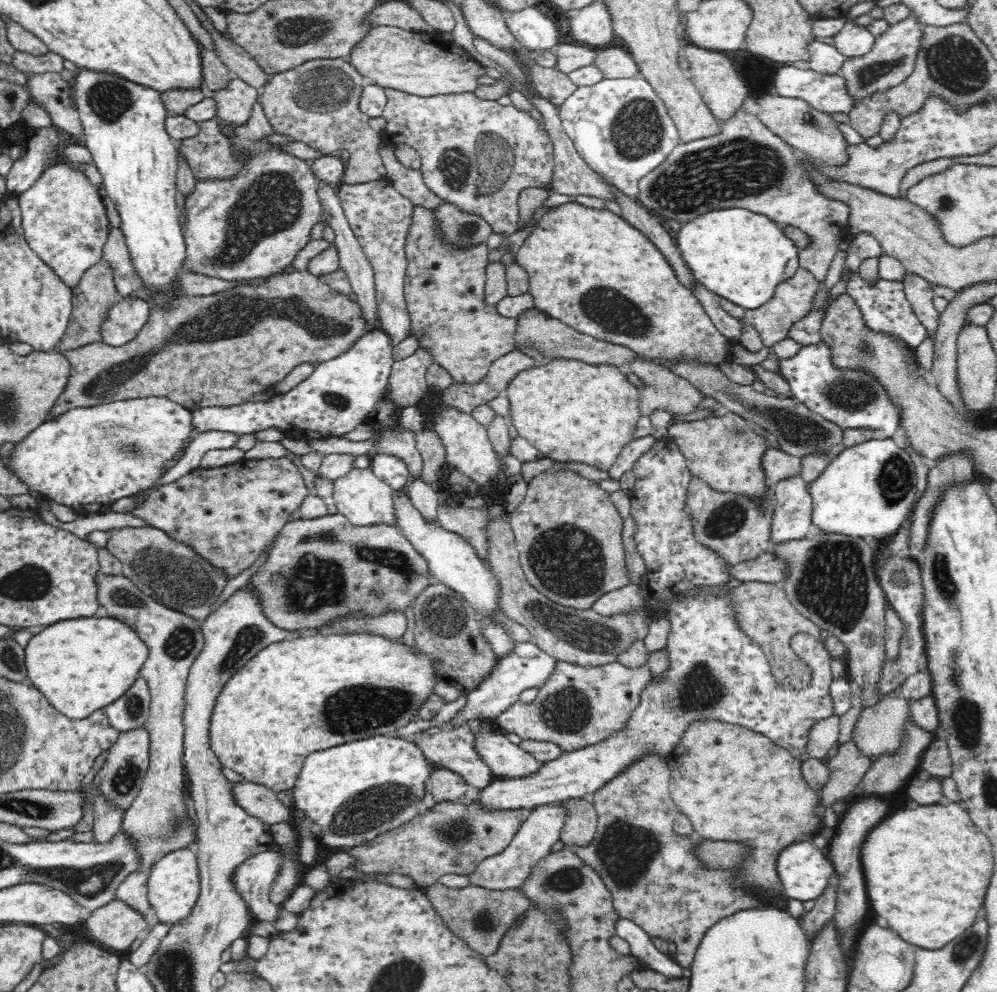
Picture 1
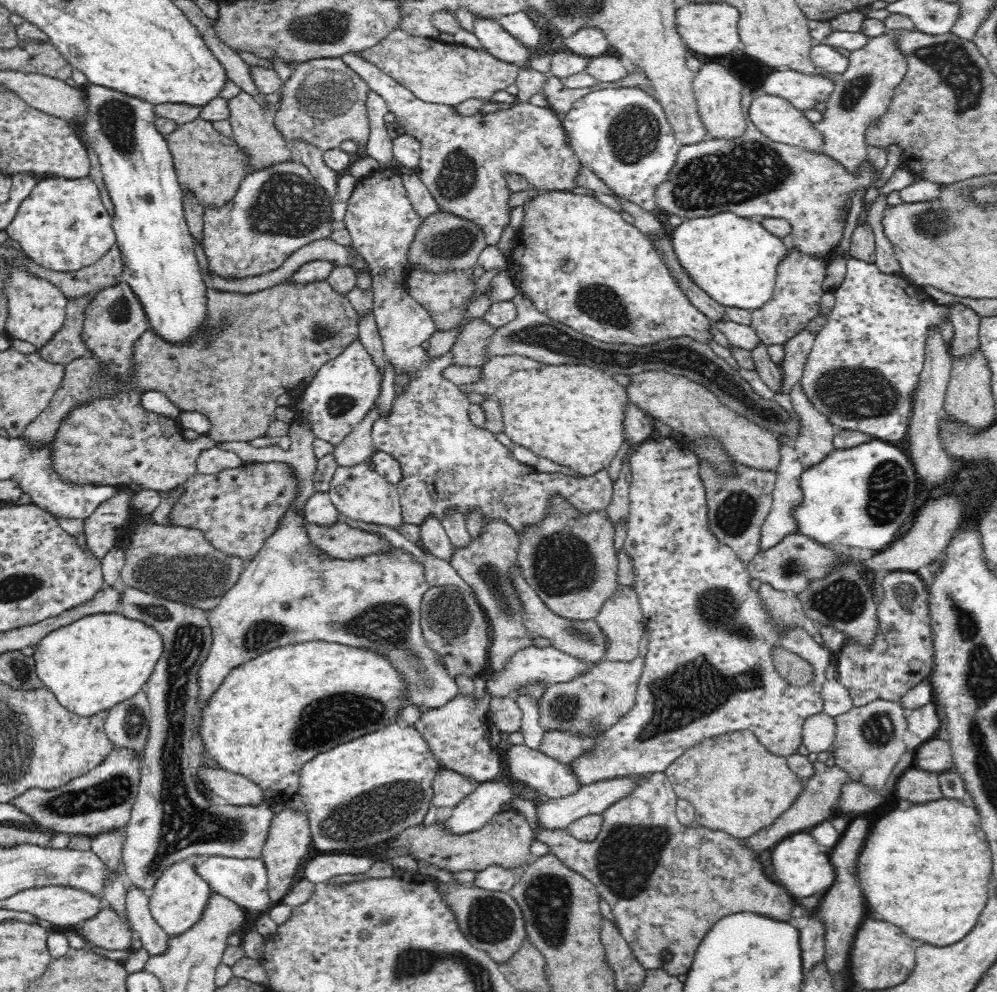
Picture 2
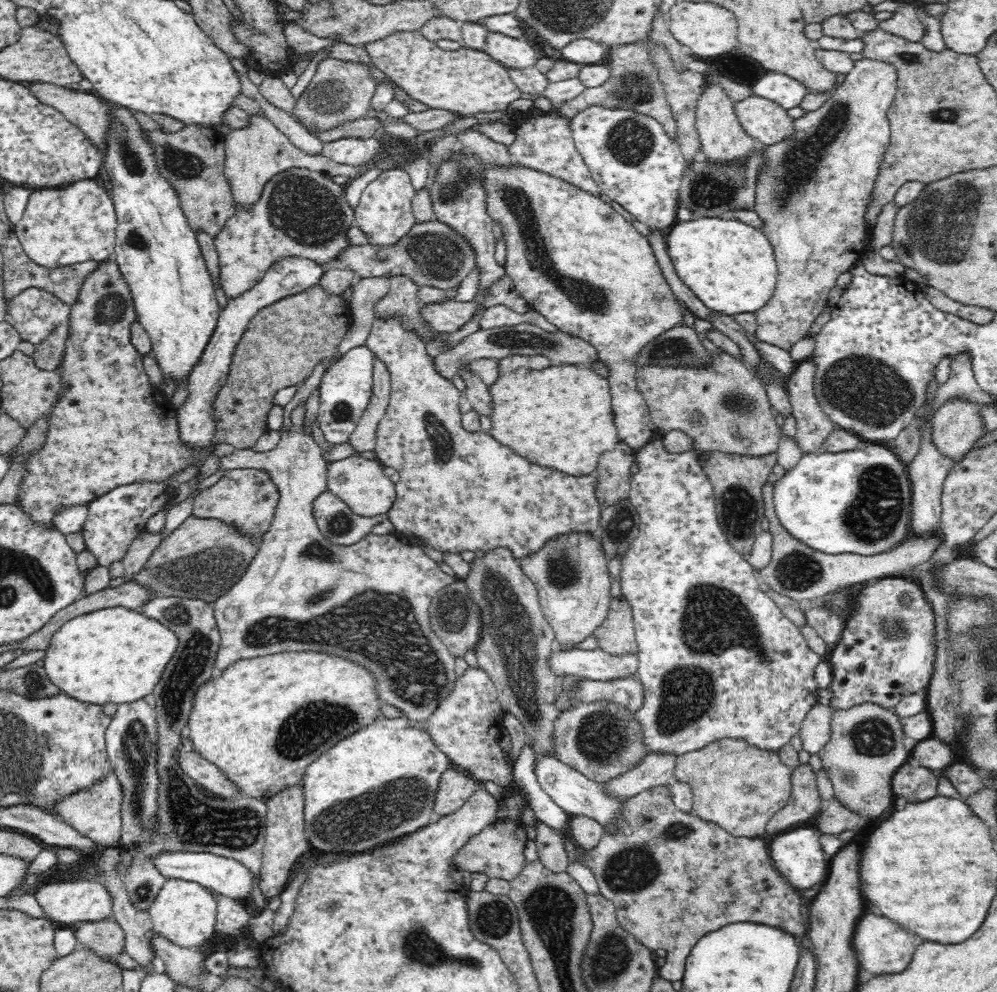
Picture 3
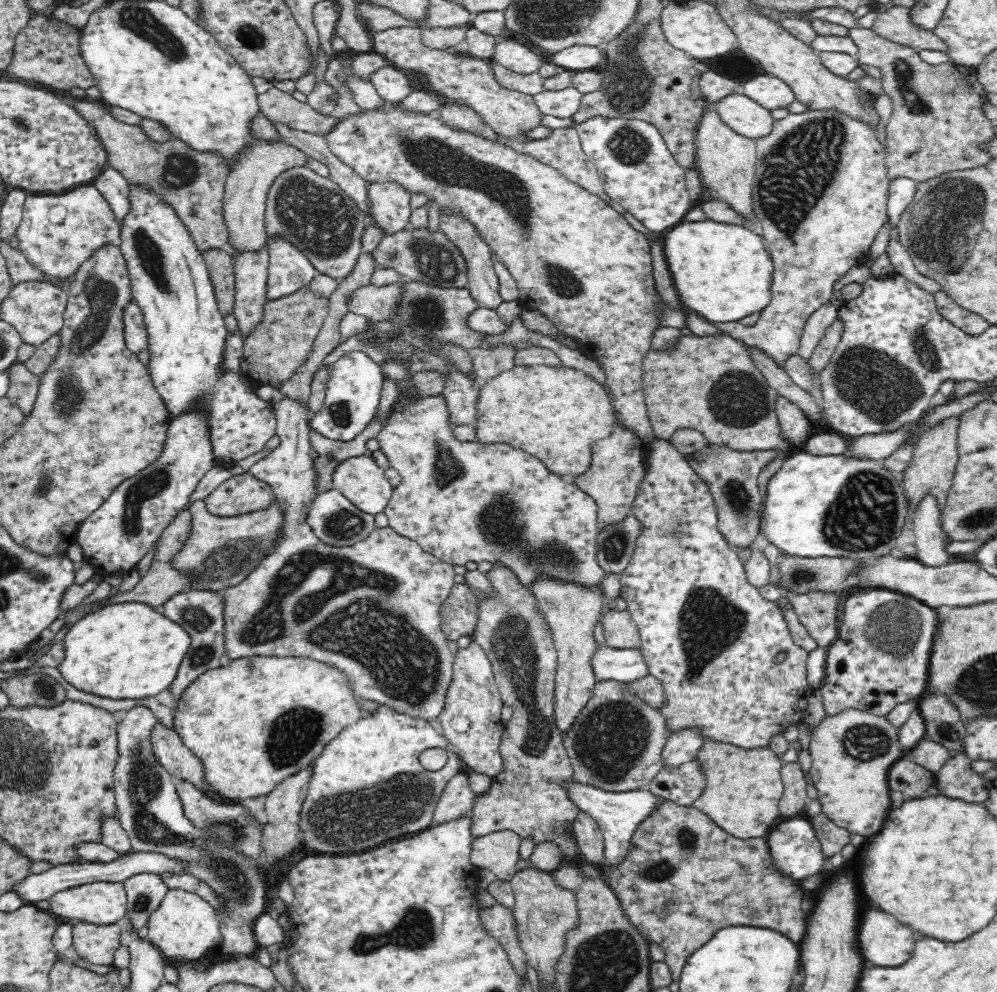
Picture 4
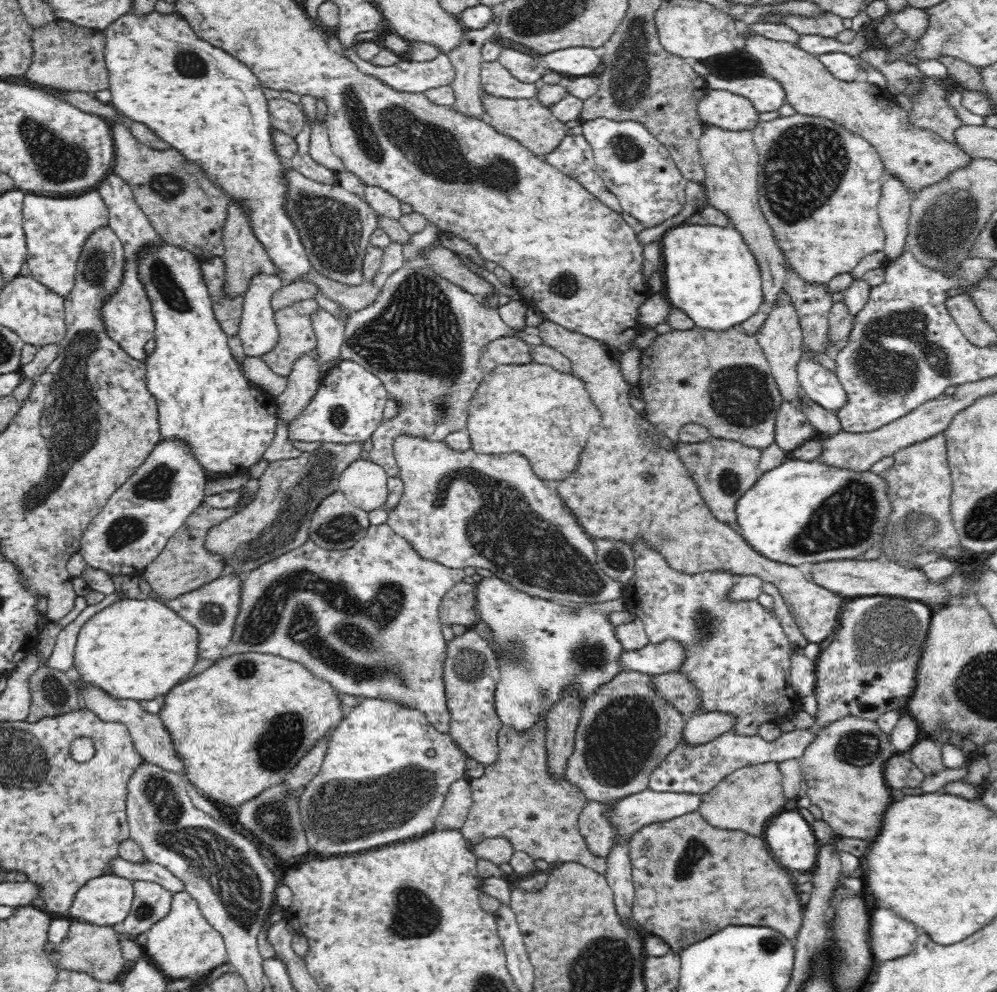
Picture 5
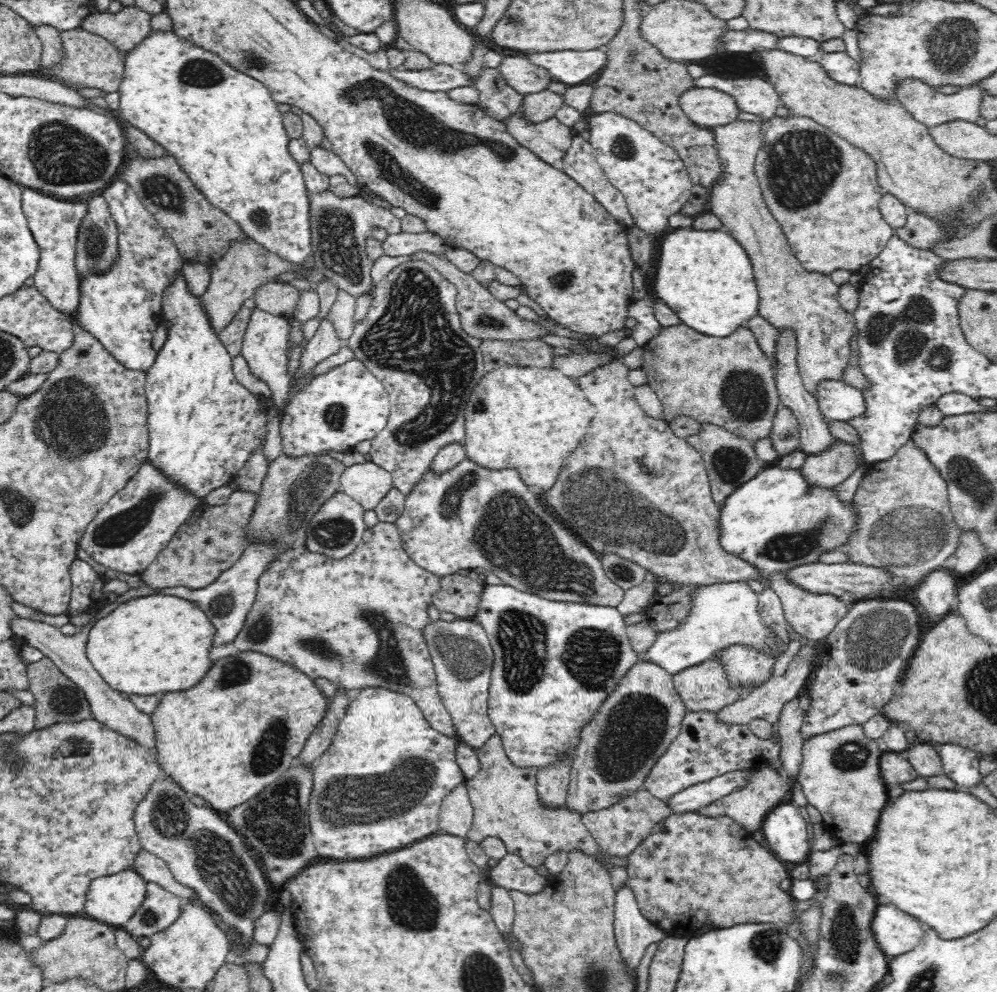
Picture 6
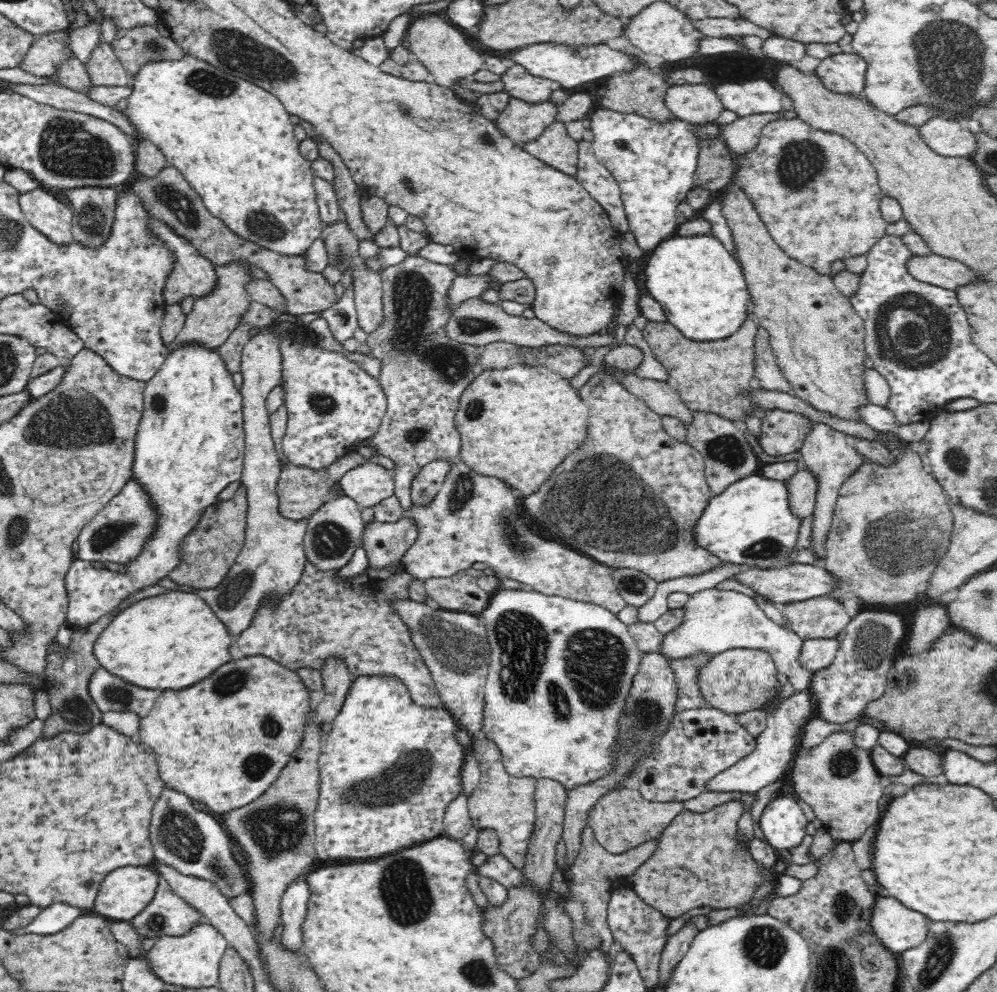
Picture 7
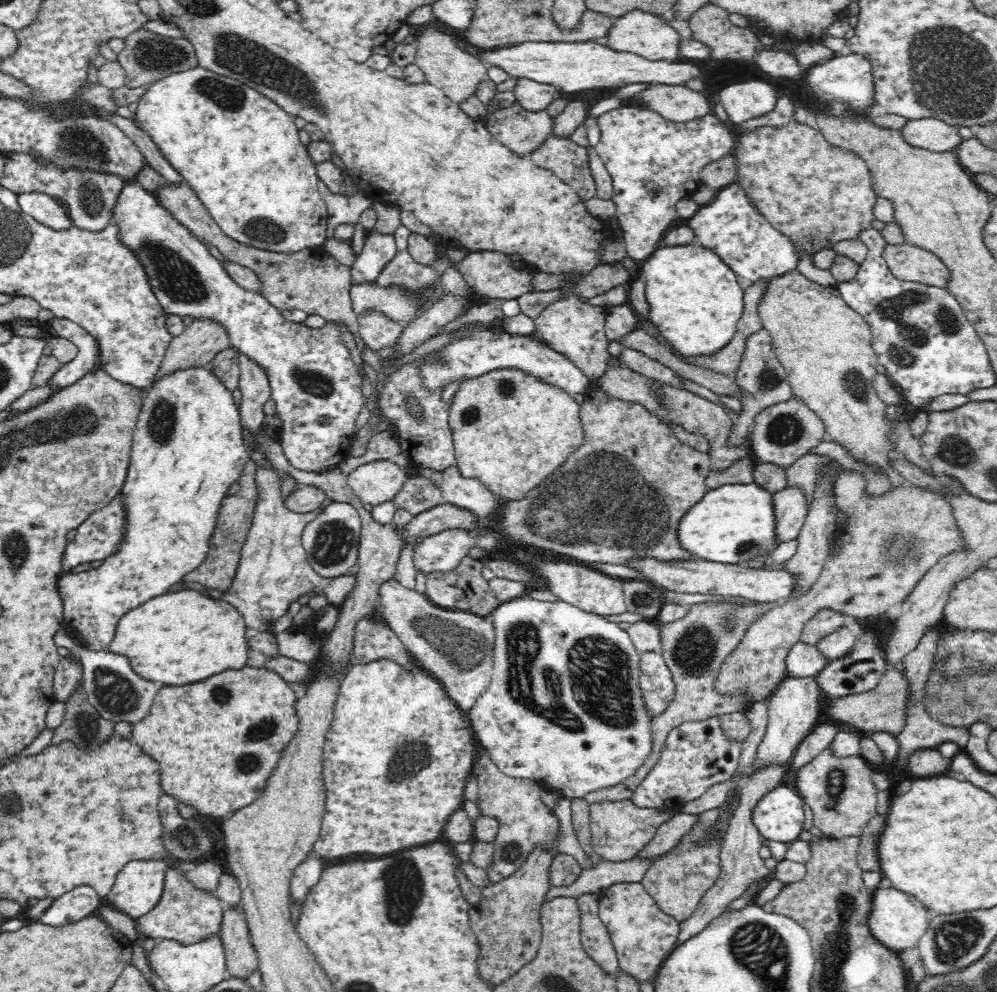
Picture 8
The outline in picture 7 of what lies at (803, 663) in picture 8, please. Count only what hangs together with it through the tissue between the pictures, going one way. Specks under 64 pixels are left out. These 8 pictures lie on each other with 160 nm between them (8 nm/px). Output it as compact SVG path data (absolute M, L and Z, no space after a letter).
M710 588L690 595L684 607L684 622L663 638L661 653L667 659L682 658L696 652L715 655L738 647L763 648L771 653L777 669L790 681L792 688L810 688L814 672L804 668L801 663L803 640L790 628L784 628L766 617L752 597L740 592Z

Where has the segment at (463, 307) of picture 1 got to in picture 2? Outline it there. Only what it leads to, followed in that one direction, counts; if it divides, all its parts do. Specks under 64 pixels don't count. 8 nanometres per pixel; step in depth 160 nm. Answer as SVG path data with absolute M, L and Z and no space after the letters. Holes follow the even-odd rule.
M420 267L409 269L406 276L406 289L409 295L419 302L434 319L439 331L456 328L464 320L464 304L468 304L468 296L474 292L474 281L470 280L472 269L446 271L445 273L430 273ZM482 318L464 325L448 354L453 357L453 364L482 367L488 359L484 358L488 338L494 334L494 330L495 328L484 323Z

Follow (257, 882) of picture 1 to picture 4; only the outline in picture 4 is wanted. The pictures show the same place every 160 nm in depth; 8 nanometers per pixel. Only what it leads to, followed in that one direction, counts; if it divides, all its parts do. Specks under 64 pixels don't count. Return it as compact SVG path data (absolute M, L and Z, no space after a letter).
M132 852L121 855L121 857L118 857L111 863L88 863L85 861L51 867L39 874L29 874L24 880L20 880L18 884L14 884L8 891L16 893L24 904L36 904L40 900L49 900L51 896L63 890L88 884L88 882L124 882L130 876L134 876L134 874L162 874L162 872L184 873L184 867L182 867L182 863L178 863L178 861L174 861L174 859L170 859L170 857L166 857L160 853Z

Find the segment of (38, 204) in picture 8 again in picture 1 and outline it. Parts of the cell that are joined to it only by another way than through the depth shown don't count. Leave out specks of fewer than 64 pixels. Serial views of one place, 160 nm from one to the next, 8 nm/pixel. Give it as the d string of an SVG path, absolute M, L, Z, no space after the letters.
M57 162L52 163L28 190L16 197L24 239L30 248L68 286L76 286L82 275L102 259L111 230L97 186L70 165Z

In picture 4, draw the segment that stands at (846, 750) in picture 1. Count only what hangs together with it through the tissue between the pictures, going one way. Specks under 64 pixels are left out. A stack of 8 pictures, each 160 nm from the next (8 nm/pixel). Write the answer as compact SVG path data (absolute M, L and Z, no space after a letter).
M797 762L783 763L781 770L783 790L779 801L779 815L782 818L798 816L810 802L806 795L807 783L804 775Z

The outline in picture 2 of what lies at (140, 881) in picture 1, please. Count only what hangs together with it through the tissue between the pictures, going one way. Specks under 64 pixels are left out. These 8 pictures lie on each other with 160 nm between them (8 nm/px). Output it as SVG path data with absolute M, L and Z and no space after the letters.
M130 886L126 897L129 926L136 934L139 946L149 953L149 957L166 954L170 948L169 934L153 920L150 908L150 899L144 891Z

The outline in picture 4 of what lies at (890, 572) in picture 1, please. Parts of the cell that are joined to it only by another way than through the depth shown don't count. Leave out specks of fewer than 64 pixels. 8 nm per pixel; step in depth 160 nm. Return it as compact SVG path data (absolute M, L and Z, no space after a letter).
M864 588L846 598L842 624L834 642L828 645L824 682L818 689L826 716L846 710L862 710L876 716L888 715L897 705L921 698L928 684L928 664L938 623L937 610L922 601L886 589Z

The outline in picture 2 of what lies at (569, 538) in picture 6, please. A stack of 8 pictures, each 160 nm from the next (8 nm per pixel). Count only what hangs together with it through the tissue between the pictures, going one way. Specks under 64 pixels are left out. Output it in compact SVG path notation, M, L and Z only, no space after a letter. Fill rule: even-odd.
M299 159L247 174L230 202L223 207L205 208L203 249L212 274L226 280L260 276L280 268L299 248L314 241L330 239L334 232L332 203L325 190L318 186L309 168ZM391 167L379 169L374 174L358 180L347 202L344 219L346 229L352 237L351 246L364 257L371 268L374 291L372 313L383 344L385 359L394 367L396 376L406 377L402 392L398 390L394 394L392 408L386 412L386 416L382 415L374 423L372 430L375 451L390 454L402 470L402 480L395 485L400 494L403 522L421 525L426 519L436 517L441 523L445 512L450 509L456 509L465 520L471 512L478 511L482 517L482 529L492 521L504 521L516 531L518 537L521 537L528 527L539 525L549 515L550 502L558 496L584 515L605 512L613 496L613 481L605 469L593 476L574 477L562 472L539 472L524 465L514 457L512 450L496 440L492 432L470 422L468 410L471 403L467 395L462 392L461 387L443 375L443 370L453 364L453 357L434 357L427 353L426 344L429 338L439 330L431 314L409 295L405 285L409 271L406 252L423 218L414 210L401 175Z

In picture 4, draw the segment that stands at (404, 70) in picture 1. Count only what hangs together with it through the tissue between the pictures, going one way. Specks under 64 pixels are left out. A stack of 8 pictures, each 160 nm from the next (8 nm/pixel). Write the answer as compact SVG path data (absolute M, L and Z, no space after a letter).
M399 27L371 34L373 50L382 54L396 68L412 73L420 79L422 89L428 88L447 101L471 106L496 133L509 140L527 143L532 138L527 132L541 125L544 114L540 112L534 98L503 88L492 73L489 59L479 59L471 55L449 54L422 44L422 29Z

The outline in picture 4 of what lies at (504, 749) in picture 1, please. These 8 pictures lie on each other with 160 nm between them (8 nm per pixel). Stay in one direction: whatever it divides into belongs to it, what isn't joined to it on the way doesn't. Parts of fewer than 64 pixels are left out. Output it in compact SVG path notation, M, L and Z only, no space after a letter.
M578 782L569 786L569 797L581 811L587 812L601 828L605 846L603 860L599 867L608 867L608 869L615 869L627 857L634 832L664 800L664 798L652 794L648 788L613 793Z

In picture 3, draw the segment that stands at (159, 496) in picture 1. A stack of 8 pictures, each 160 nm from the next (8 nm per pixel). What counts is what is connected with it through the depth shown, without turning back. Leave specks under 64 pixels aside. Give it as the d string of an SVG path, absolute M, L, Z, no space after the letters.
M235 469L230 470L224 478L196 496L194 511L191 514L198 518L221 520L235 528L241 528L241 532L247 532L249 536L258 538L270 528L279 499L276 485L272 483L272 479L266 472L254 469Z

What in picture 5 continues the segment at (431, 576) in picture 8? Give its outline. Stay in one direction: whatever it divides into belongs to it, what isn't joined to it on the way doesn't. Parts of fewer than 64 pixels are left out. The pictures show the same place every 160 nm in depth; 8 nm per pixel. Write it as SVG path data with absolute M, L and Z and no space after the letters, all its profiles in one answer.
M460 581L444 594L438 608L442 623L462 624L466 628L475 626L478 622L476 587L474 583Z

